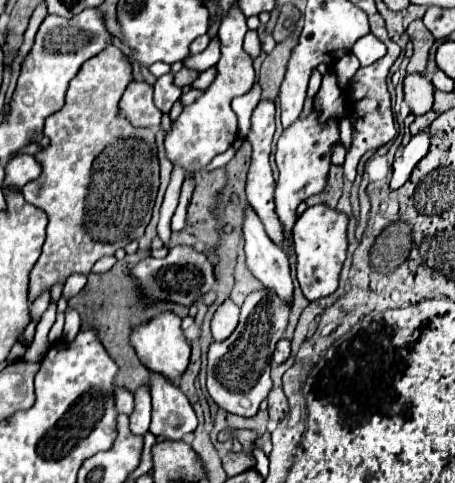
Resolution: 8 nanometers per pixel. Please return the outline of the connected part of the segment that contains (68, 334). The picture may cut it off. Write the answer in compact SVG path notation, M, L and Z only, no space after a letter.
M73 310L65 311L65 323L63 329L63 338L67 342L71 342L80 330L81 319L79 313Z

